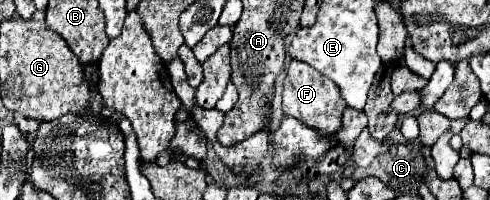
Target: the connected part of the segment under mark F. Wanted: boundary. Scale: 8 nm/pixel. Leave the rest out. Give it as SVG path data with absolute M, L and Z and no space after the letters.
M292 61L288 75L284 79L284 97L282 97L282 109L284 115L296 117L300 121L304 121L304 125L310 125L322 133L336 133L342 125L342 111L346 107L344 99L340 95L332 95L332 91L338 91L338 85L324 77L322 73L318 73L316 69L312 69L306 63L298 63Z

